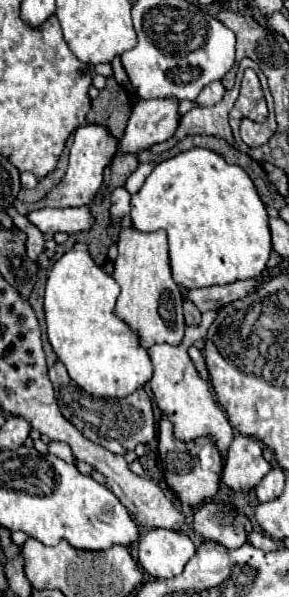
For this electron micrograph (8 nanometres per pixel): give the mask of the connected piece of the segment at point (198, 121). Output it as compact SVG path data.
M244 58L242 62L239 62L234 87L226 92L226 96L218 104L214 104L214 106L198 106L198 108L192 108L190 112L186 112L182 116L182 120L180 120L180 126L178 126L176 134L170 140L162 142L162 144L154 144L150 150L156 152L156 154L164 152L164 150L172 148L178 140L182 140L184 136L190 136L190 134L212 134L212 136L226 138L232 144L234 138L232 138L232 130L230 130L230 124L228 124L228 112L232 110L232 106L234 106L234 102L239 96L241 80L247 68L256 70L256 74L262 80L262 86L266 88L266 76L262 74L260 66L254 60Z

